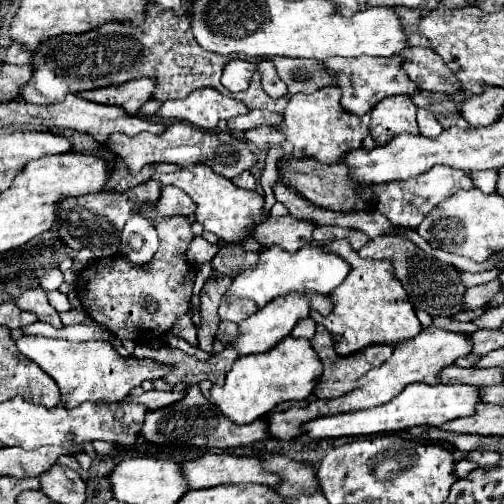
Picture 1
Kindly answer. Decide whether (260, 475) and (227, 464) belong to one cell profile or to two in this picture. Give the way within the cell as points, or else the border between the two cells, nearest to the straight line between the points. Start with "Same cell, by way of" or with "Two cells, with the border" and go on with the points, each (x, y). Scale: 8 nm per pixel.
Same cell, by way of (244, 473)

